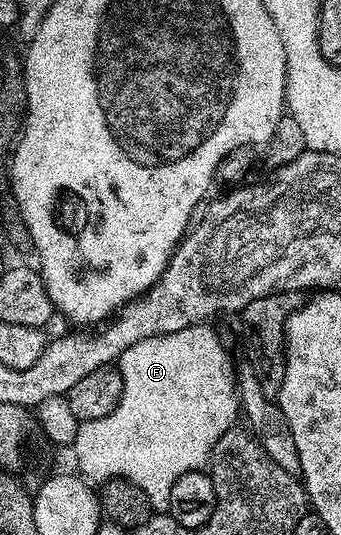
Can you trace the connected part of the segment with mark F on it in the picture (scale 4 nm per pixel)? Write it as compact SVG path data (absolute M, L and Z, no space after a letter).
M209 323L183 327L183 331L171 331L158 337L143 339L139 343L135 343L135 347L127 347L127 351L123 351L123 355L119 359L121 371L121 398L119 403L105 417L100 417L94 421L82 421L77 426L75 443L71 446L71 453L77 460L78 467L81 468L79 473L82 478L88 479L90 482L97 481L96 483L104 483L114 479L135 483L135 487L139 487L148 495L153 510L161 515L168 514L171 487L175 483L175 479L179 479L179 475L187 475L196 469L204 470L210 464L215 443L219 443L219 435L223 435L228 429L234 428L236 421L233 420L236 417L238 420L239 417L235 377L231 369L229 373L229 357L225 354L225 349L221 346L221 341L217 338L217 333L212 329L213 327Z

